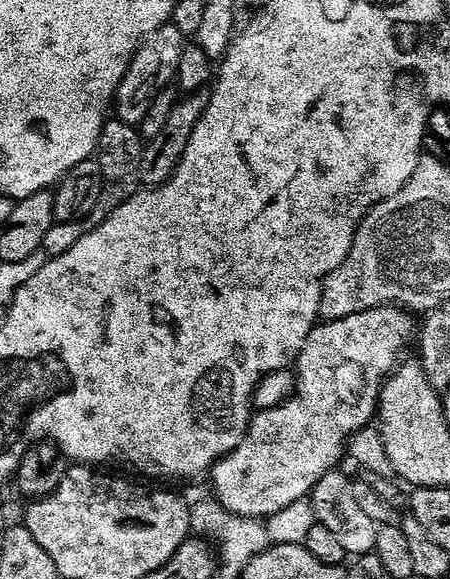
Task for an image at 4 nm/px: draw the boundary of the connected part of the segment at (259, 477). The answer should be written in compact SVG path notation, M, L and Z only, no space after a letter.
M376 305L370 309L355 311L355 315L347 315L334 321L322 320L314 325L313 330L307 335L307 339L297 353L295 362L296 388L293 390L293 393L277 406L256 410L249 418L249 426L240 443L227 456L221 457L213 464L211 478L213 477L212 496L215 500L227 511L231 511L235 515L266 519L279 511L280 508L286 507L289 503L293 503L293 501L301 498L308 498L312 494L315 483L319 483L319 479L323 479L323 475L327 475L330 469L336 469L342 464L340 462L341 456L343 458L346 456L349 436L374 420L377 411L377 396L381 394L381 384L402 360L403 354L401 352L404 351L405 344L409 340L411 342L414 340L415 321L413 325L413 317L414 314L410 310L400 305Z

